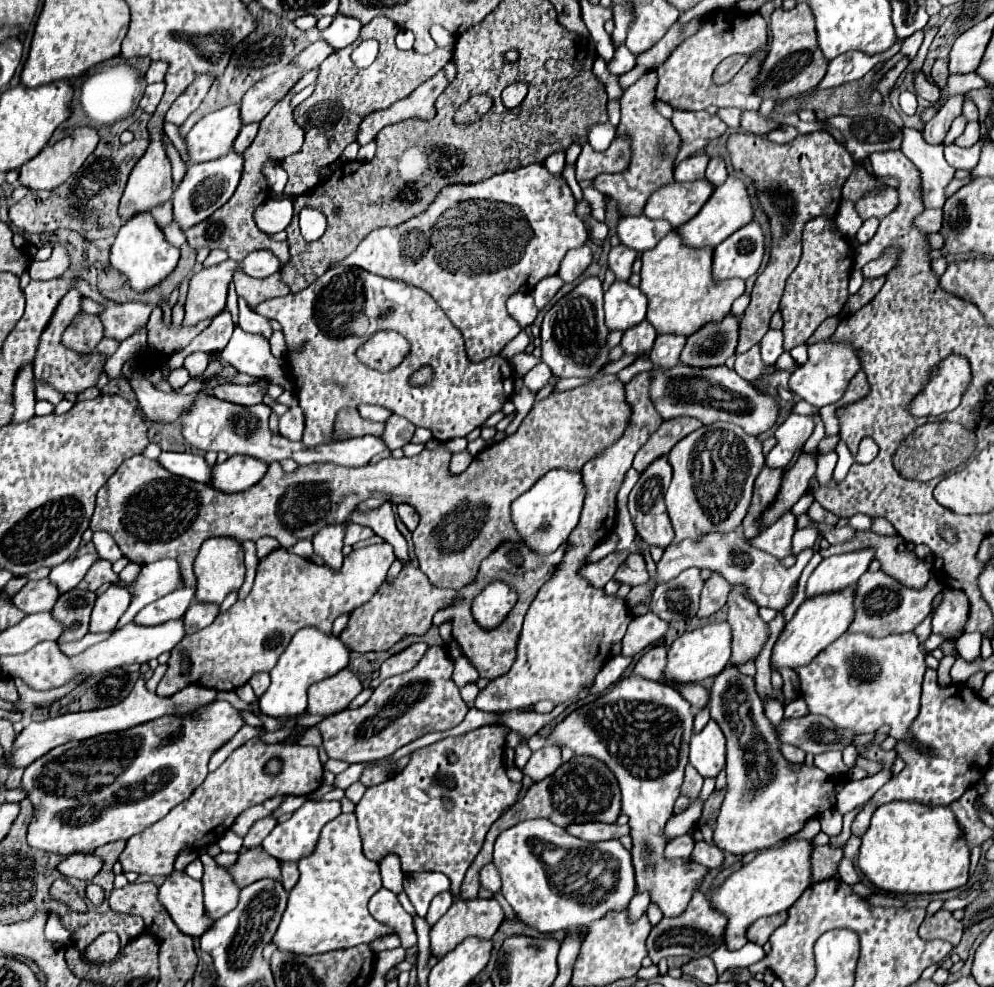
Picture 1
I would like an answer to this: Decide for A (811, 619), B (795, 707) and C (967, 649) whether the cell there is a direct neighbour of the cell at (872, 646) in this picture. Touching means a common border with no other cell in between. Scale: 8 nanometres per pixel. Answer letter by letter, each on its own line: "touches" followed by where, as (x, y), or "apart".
A: touches (822, 649)
B: touches (805, 703)
C: apart

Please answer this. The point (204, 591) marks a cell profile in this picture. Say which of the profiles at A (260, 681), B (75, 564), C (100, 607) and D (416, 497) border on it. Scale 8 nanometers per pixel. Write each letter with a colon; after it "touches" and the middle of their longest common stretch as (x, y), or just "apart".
A: apart
B: apart
C: apart
D: touches (200, 547)

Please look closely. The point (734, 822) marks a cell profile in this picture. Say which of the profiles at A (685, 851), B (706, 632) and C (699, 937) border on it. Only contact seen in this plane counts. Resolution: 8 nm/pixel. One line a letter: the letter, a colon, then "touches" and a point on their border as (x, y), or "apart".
A: apart
B: touches (723, 670)
C: apart

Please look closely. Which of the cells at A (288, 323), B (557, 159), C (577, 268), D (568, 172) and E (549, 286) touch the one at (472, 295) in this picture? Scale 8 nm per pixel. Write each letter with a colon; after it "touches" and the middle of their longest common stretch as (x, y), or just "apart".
A: touches (432, 298)
B: touches (550, 171)
C: touches (566, 253)
D: touches (569, 187)
E: touches (542, 279)

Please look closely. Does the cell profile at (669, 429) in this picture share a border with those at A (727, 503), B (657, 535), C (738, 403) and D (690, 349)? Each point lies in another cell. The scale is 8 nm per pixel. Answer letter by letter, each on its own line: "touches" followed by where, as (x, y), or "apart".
A: touches (682, 437)
B: touches (652, 463)
C: touches (686, 415)
D: apart

